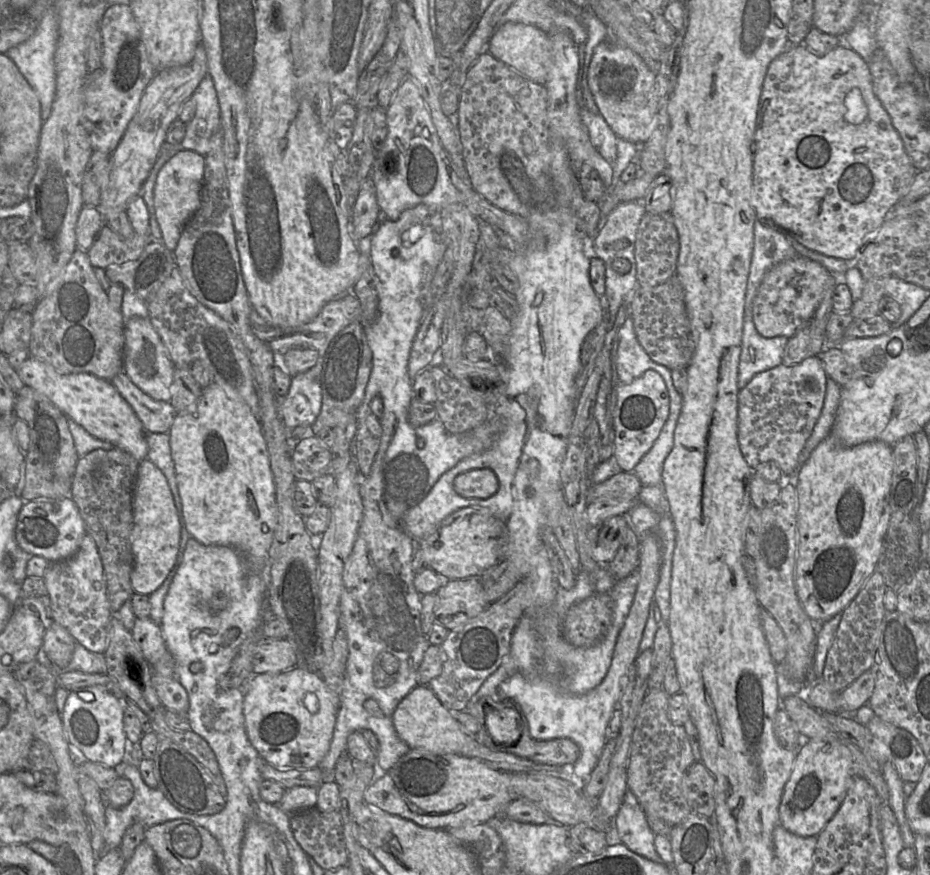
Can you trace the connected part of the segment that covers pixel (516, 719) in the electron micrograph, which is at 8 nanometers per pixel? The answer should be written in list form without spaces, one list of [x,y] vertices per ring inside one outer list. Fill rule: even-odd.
[[[515,707],[485,708],[485,728],[489,739],[500,746],[511,746],[521,737],[522,714]]]

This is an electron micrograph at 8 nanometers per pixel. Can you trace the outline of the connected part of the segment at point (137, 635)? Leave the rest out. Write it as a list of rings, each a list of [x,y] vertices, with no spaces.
[[[136,618],[131,632],[149,664],[156,663],[167,651],[160,625],[150,618]]]

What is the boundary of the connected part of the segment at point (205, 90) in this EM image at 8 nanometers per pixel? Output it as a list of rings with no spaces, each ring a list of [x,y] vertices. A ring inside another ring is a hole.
[[[208,73],[192,95],[196,104],[193,119],[186,124],[186,133],[180,144],[165,141],[161,150],[169,147],[192,150],[204,158],[211,149],[211,137],[221,129],[221,110],[212,76]]]

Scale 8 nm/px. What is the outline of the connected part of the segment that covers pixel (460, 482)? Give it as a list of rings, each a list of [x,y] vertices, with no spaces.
[[[472,470],[455,478],[454,490],[465,498],[489,498],[498,490],[498,481],[491,470]]]

